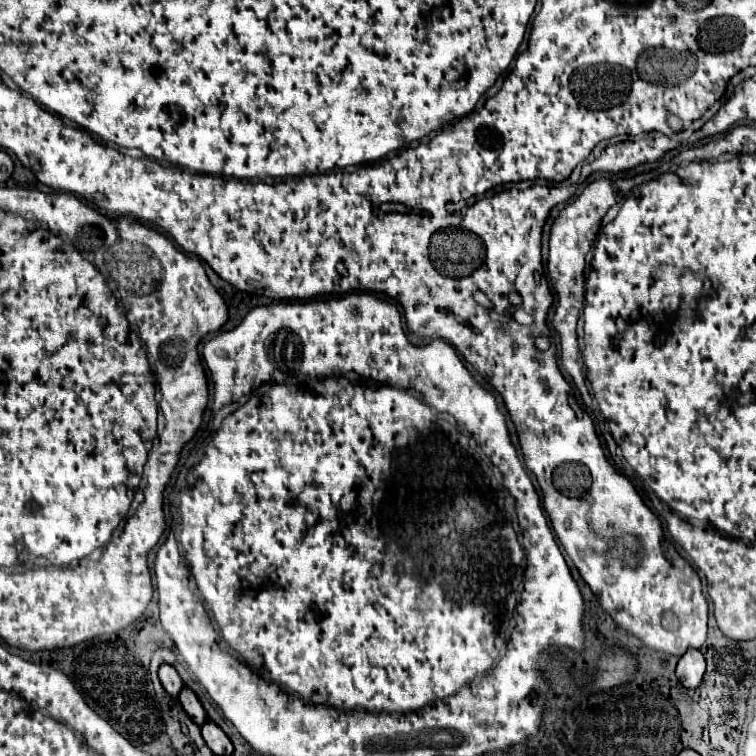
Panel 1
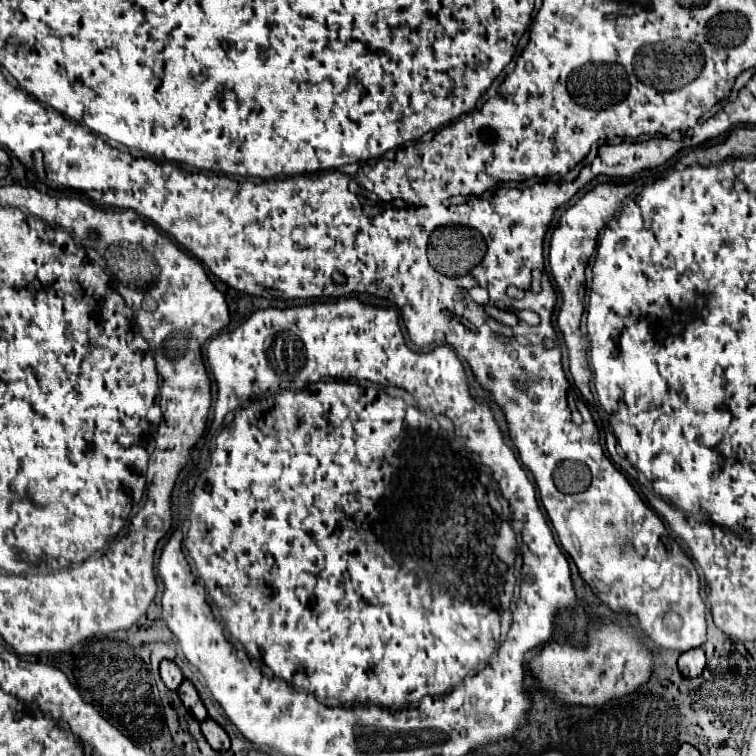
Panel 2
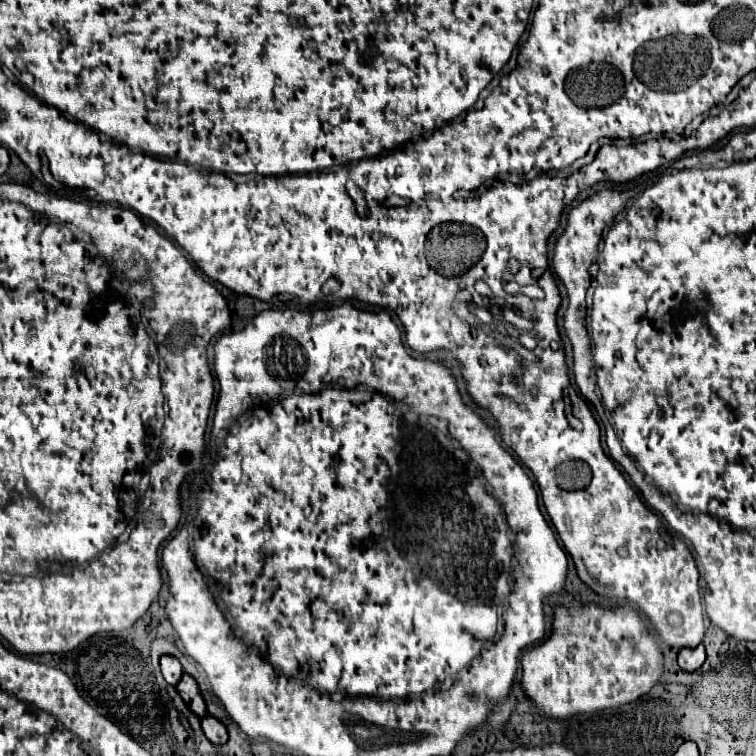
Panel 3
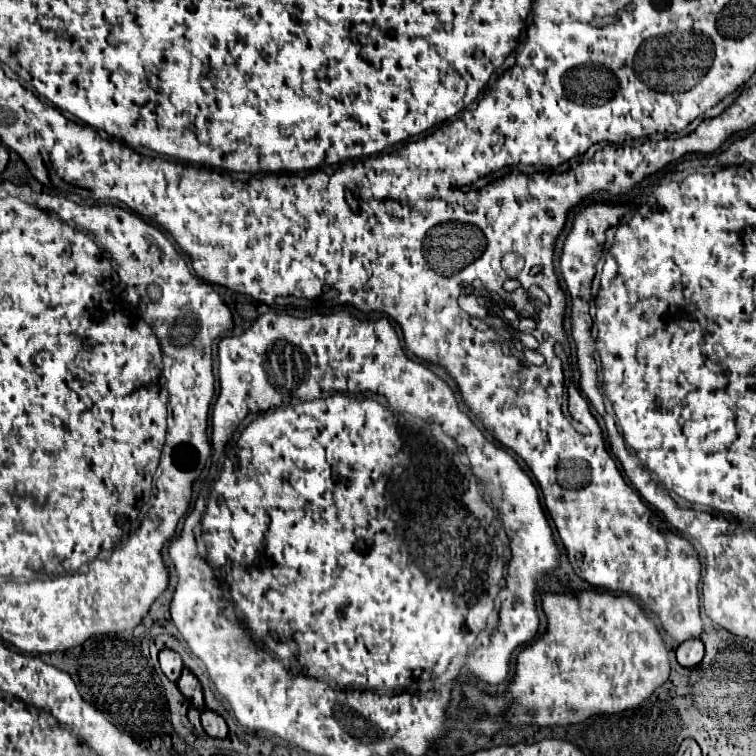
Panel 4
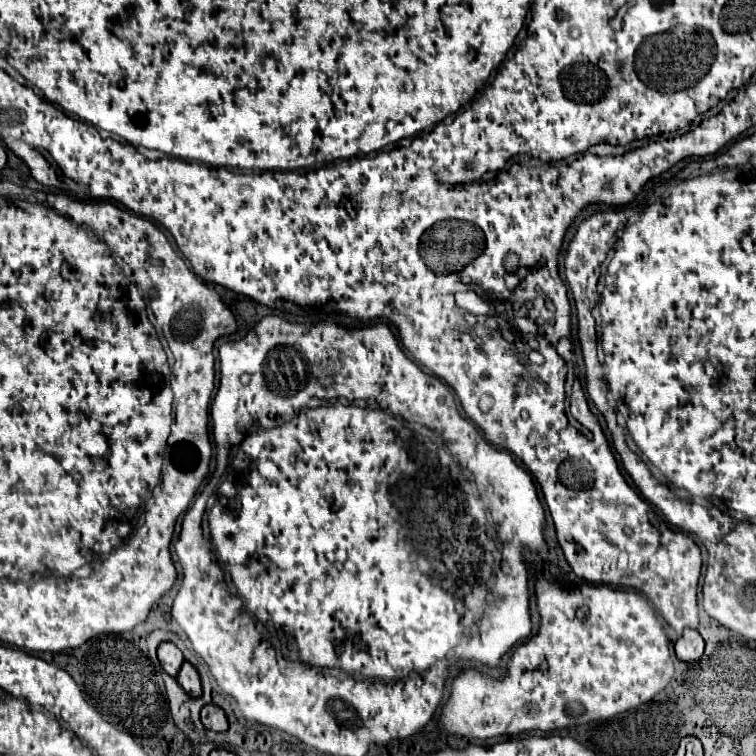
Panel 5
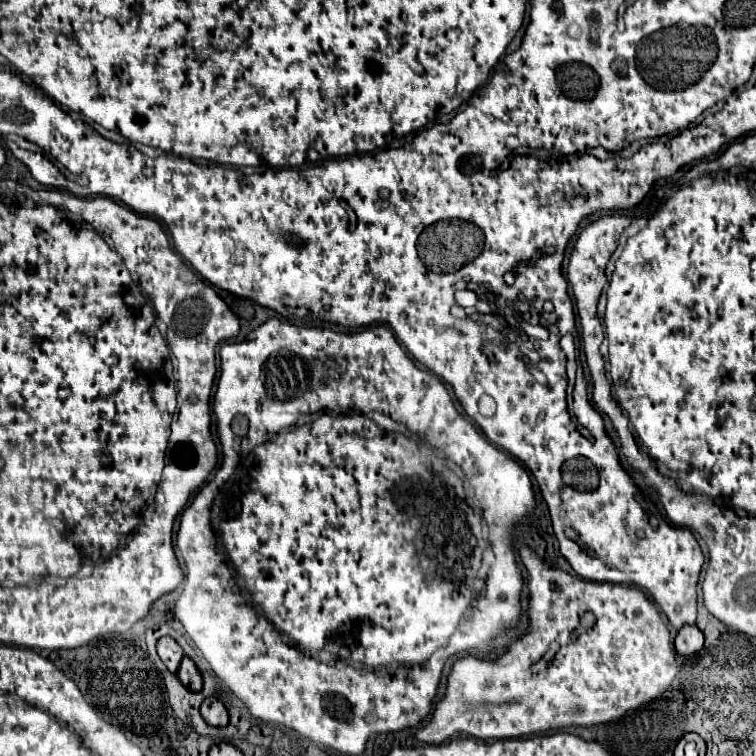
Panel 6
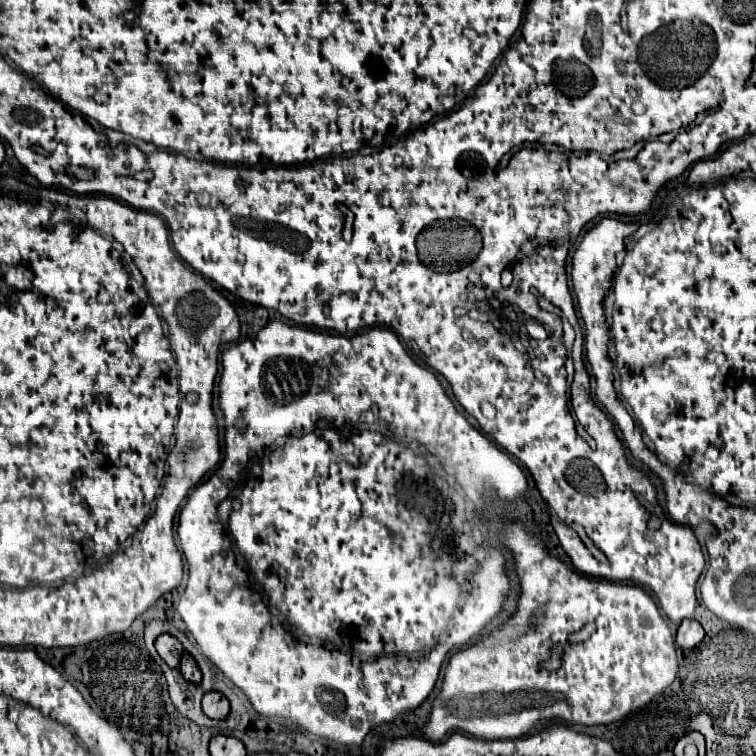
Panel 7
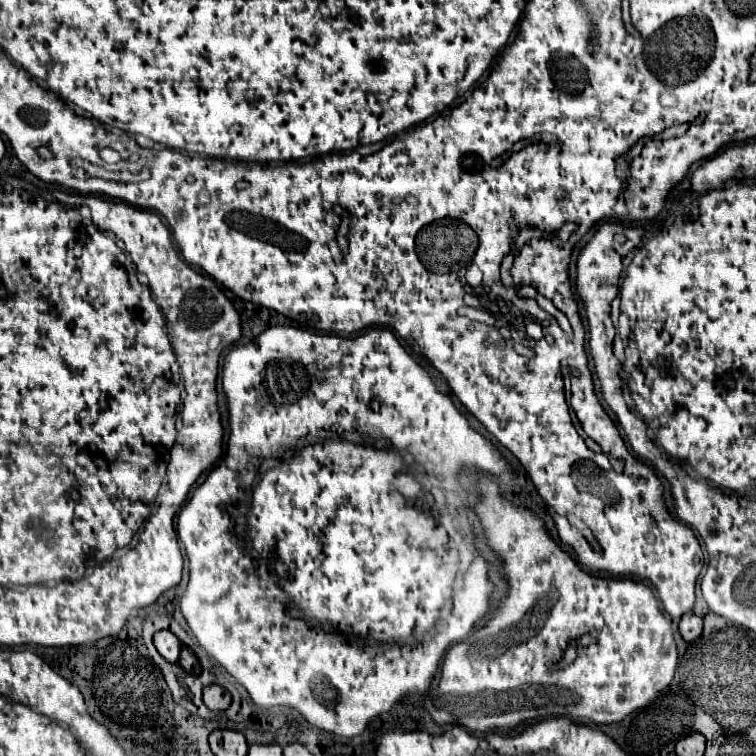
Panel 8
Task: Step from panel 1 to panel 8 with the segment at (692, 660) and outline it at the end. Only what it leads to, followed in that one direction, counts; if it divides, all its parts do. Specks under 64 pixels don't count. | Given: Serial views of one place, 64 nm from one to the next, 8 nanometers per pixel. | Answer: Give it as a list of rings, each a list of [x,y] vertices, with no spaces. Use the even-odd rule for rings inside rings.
[[[686,612],[680,620],[680,634],[684,636],[684,640],[692,642],[702,634],[702,618],[696,616],[694,612]]]

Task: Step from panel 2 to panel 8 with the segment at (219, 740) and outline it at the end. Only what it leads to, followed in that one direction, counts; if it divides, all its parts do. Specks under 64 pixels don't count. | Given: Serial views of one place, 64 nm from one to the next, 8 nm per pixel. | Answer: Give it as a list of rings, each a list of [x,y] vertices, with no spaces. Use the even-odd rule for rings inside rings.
[[[212,684],[212,686],[206,686],[204,688],[204,704],[210,708],[210,710],[224,710],[230,706],[230,692],[224,690],[222,686],[218,684]]]

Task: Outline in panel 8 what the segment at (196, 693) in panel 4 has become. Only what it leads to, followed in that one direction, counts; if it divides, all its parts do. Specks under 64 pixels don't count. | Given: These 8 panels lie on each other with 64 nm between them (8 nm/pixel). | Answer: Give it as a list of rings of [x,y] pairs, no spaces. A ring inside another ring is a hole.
[[[182,646],[182,652],[180,652],[180,658],[178,658],[178,664],[186,670],[186,672],[190,672],[190,674],[194,674],[200,666],[198,666],[198,658],[196,658],[196,654],[188,648],[188,646]]]

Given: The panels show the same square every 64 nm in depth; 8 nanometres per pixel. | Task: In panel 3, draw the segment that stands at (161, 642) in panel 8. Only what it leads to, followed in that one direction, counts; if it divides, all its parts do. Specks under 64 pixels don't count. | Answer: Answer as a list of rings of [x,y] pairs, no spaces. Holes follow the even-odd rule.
[[[164,654],[160,658],[160,666],[162,666],[162,674],[164,674],[166,682],[172,684],[172,686],[176,686],[180,682],[180,678],[182,678],[182,664],[174,656]]]

